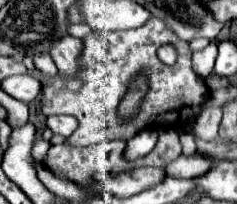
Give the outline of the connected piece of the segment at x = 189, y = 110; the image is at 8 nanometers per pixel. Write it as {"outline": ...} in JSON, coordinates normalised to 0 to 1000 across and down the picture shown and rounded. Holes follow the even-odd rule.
{"outline":[[[633,83],[624,123],[599,123],[591,142],[557,142],[557,152],[523,152],[523,162],[439,162],[439,152],[388,152],[380,172],[363,172],[346,191],[346,270],[338,270],[338,358],[329,377],[278,387],[278,377],[203,377],[177,348],[143,348],[135,368],[169,387],[177,407],[177,554],[194,564],[236,564],[236,554],[270,554],[270,564],[312,564],[329,583],[329,632],[321,652],[295,662],[287,701],[295,711],[388,711],[414,701],[447,672],[464,681],[549,681],[565,672],[582,642],[616,632],[616,623],[675,623],[675,613],[785,613],[802,583],[835,574],[878,495],[878,426],[861,407],[852,377],[835,377],[810,348],[810,309],[802,309],[802,230],[785,201],[759,201],[734,162],[709,152],[709,132],[692,123],[692,103]],[[684,221],[734,221],[751,250],[751,289],[734,319],[692,319],[667,279],[658,250]],[[582,377],[616,377],[624,397],[624,446],[591,505],[582,564],[565,564],[557,583],[515,583],[498,564],[498,515],[515,495],[515,475],[549,446],[549,417],[565,387]]]}

